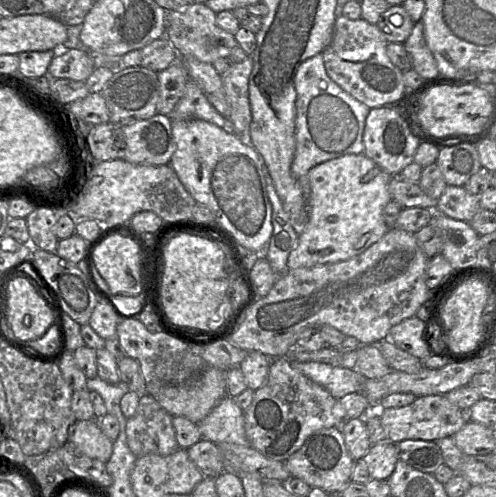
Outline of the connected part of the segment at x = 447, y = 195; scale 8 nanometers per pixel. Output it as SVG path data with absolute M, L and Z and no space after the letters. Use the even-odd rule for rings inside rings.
M447 185L437 201L435 213L469 222L480 208L479 196L468 192L463 186Z

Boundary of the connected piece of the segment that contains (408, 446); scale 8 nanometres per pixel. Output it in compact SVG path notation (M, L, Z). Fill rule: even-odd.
M403 440L396 446L399 459L421 472L433 474L444 464L442 452L435 441Z

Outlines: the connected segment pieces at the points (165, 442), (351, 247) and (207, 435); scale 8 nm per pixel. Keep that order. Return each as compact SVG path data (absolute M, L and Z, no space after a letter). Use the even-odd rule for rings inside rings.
M142 394L135 414L126 421L127 444L132 453L136 457L148 454L167 456L178 450L173 417L151 394Z
M346 154L313 166L308 172L311 194L308 202L308 220L298 236L296 247L290 252L287 269L312 267L347 260L361 254L377 242L389 229L383 210L391 200L388 183L392 176L363 154Z
M234 397L221 399L211 412L200 422L201 437L214 443L229 442L242 446L251 446L245 428L245 410L235 402Z

